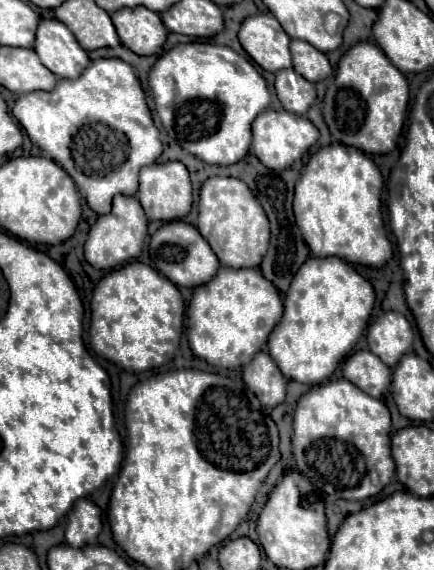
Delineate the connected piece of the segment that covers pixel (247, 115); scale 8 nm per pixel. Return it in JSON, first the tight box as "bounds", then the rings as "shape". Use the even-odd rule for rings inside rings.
{"bounds":[149,43,269,165],"shape":[[[215,43],[175,45],[153,65],[149,87],[167,135],[211,165],[241,161],[251,147],[251,121],[269,107],[269,91],[257,69],[233,49]]]}

